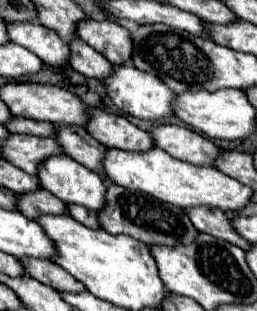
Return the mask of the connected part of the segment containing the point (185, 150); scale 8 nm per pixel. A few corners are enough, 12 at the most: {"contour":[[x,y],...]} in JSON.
{"contour":[[182,125],[150,131],[156,147],[192,165],[212,165],[218,147]]}

